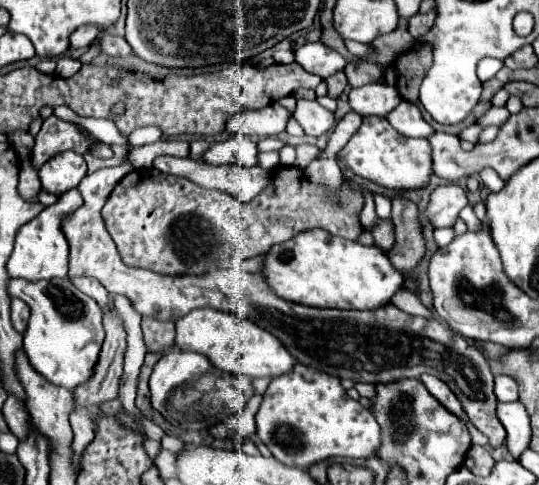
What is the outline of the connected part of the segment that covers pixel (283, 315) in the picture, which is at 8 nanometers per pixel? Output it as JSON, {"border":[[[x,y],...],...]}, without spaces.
{"border":[[[126,154],[126,160],[118,168],[96,170],[80,182],[78,188],[84,198],[84,206],[76,210],[74,216],[70,216],[62,226],[70,242],[68,276],[98,278],[112,294],[128,296],[142,316],[154,316],[158,320],[178,320],[190,310],[202,306],[246,316],[272,332],[298,362],[338,378],[380,384],[402,378],[420,378],[420,374],[438,376],[458,396],[470,422],[484,436],[488,436],[490,446],[500,448],[504,444],[506,430],[496,418],[494,376],[486,364],[486,358],[440,320],[410,316],[394,304],[366,312],[324,310],[294,304],[276,296],[266,280],[262,280],[262,274],[252,274],[246,270],[214,270],[204,276],[162,276],[150,270],[126,266],[104,226],[100,210],[106,204],[112,188],[132,170],[134,166]]]}

